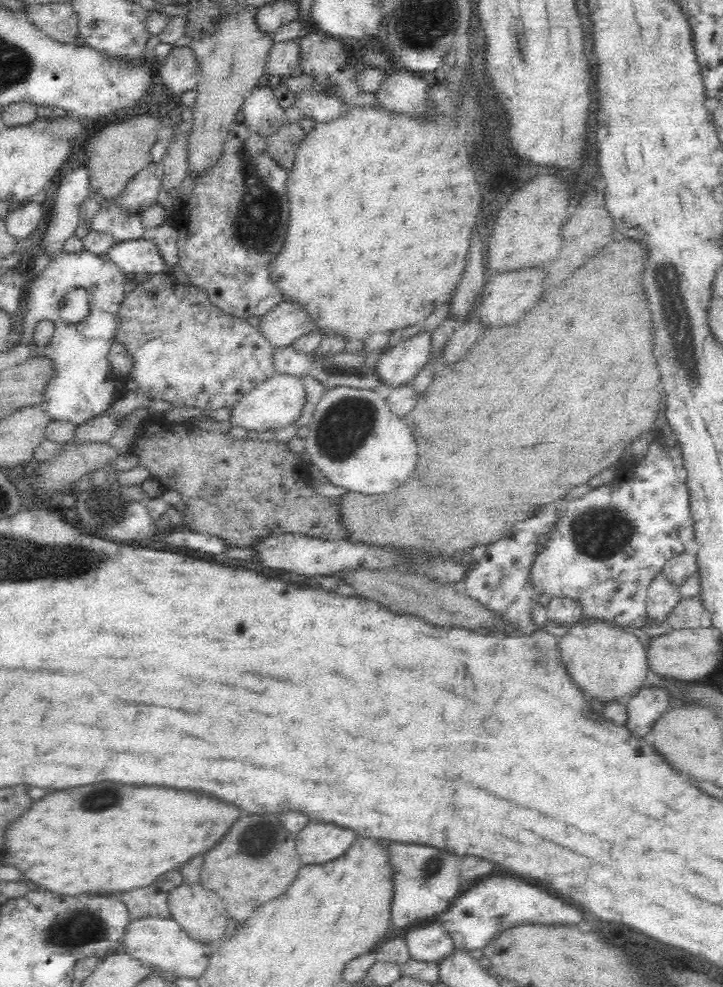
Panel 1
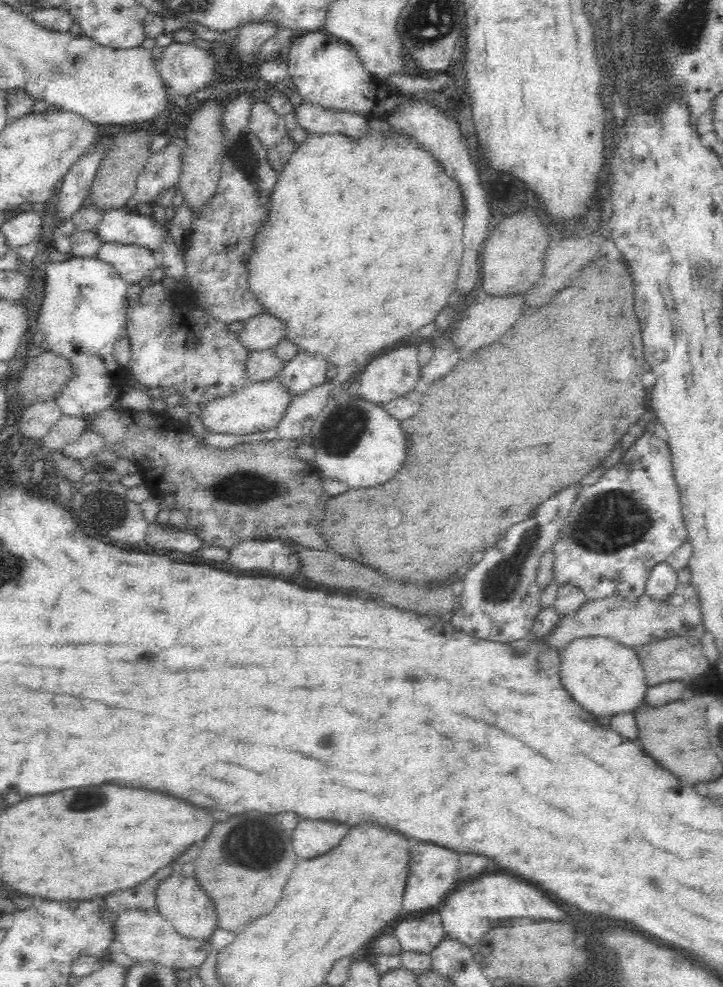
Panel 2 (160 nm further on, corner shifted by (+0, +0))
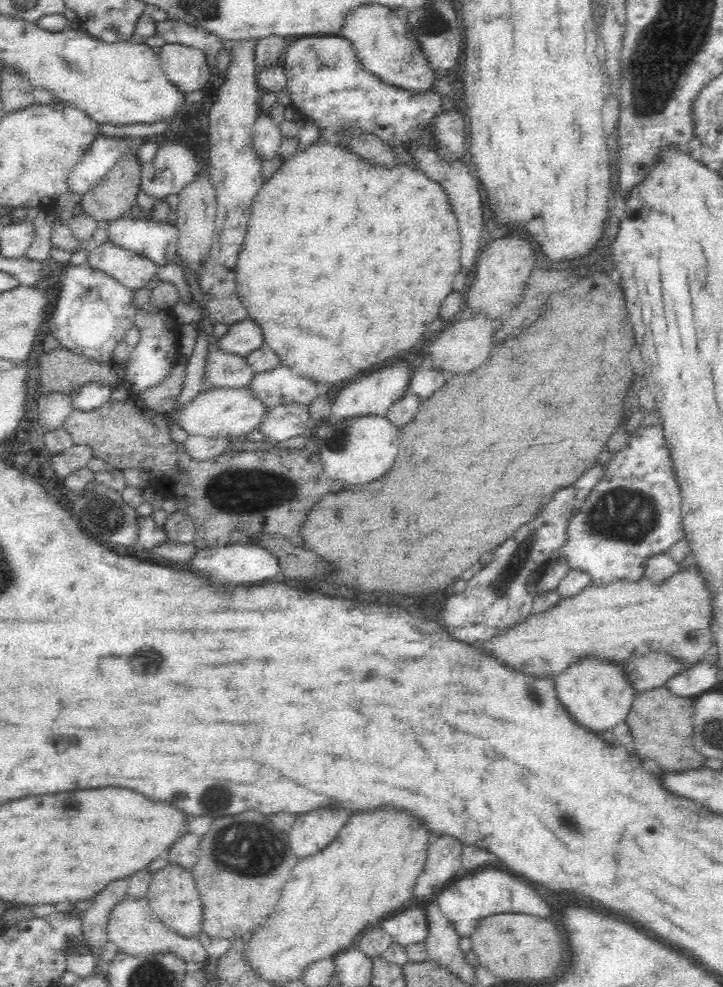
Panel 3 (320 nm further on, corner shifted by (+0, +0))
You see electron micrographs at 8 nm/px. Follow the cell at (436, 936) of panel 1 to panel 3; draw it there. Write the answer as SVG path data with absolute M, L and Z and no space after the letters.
M410 907L404 913L380 923L384 929L400 946L422 944L429 935L428 913L424 908Z

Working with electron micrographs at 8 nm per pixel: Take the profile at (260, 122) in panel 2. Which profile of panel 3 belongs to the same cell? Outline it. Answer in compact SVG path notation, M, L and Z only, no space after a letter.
M260 111L253 124L253 145L255 151L264 159L270 159L280 150L282 133L279 124L268 112Z

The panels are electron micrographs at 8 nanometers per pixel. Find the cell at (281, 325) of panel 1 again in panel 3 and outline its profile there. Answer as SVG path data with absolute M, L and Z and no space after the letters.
M251 317L230 325L228 333L221 338L221 348L228 350L228 353L246 357L264 343L264 329Z

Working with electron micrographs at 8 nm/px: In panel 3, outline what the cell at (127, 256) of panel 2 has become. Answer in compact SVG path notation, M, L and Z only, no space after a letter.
M110 241L94 245L86 262L109 273L130 291L143 288L150 279L155 279L159 267L147 256Z

